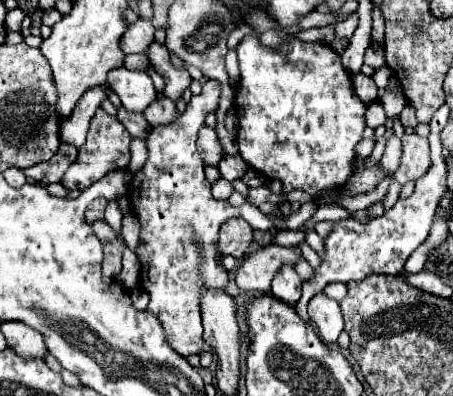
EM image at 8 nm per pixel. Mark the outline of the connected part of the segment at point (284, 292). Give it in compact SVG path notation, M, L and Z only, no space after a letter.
M283 266L279 274L273 278L271 292L285 304L295 306L295 302L301 298L301 278L295 274L291 266Z

